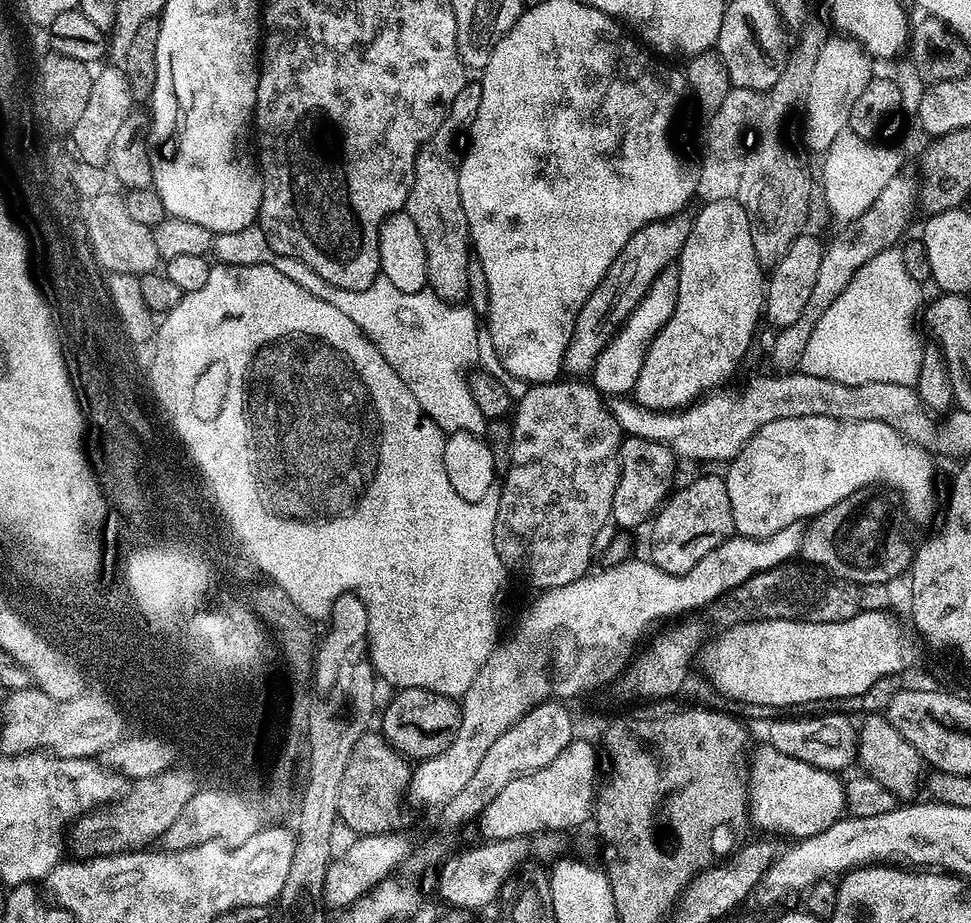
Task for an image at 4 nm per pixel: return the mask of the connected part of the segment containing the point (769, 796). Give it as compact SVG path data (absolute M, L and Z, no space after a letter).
M779 754L769 755L768 760L768 788L758 788L750 800L750 818L760 828L769 828L772 832L785 832L788 838L803 838L813 836L826 826L834 826L845 815L845 781L834 772L824 768L815 768L793 756Z

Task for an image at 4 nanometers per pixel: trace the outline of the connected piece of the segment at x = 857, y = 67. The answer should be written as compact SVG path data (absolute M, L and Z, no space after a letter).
M836 38L825 39L824 45L815 59L814 71L811 72L810 94L807 95L805 112L802 117L802 133L808 148L812 152L824 154L834 138L848 128L850 110L854 102L862 95L862 90L874 78L873 61L867 52L853 40Z

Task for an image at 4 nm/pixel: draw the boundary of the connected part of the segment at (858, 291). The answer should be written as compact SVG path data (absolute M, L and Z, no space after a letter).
M899 247L886 248L870 258L866 266L856 271L846 290L842 290L842 294L838 294L838 298L834 298L834 302L830 302L828 309L818 318L810 334L810 342L806 342L806 350L800 355L799 371L843 384L894 382L898 386L914 386L918 382L918 370L925 351L912 329L912 319L915 316L917 319L922 308L920 292L922 285L906 274Z

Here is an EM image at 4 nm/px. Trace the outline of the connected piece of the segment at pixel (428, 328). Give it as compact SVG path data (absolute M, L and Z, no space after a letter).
M259 223L246 226L246 230L215 233L211 255L219 263L230 266L269 264L278 270L278 274L286 274L290 282L298 282L302 290L310 290L314 298L330 302L330 306L342 310L342 314L346 314L346 318L350 318L354 326L374 342L382 358L394 366L394 374L406 382L406 390L418 398L418 406L422 406L426 415L444 433L466 431L478 437L485 435L486 421L474 400L470 379L477 367L475 364L480 360L482 332L476 329L476 316L467 308L467 303L449 302L431 290L398 290L398 286L390 283L390 278L382 275L366 286L366 290L342 290L326 282L322 274L314 274L306 262L274 251Z

